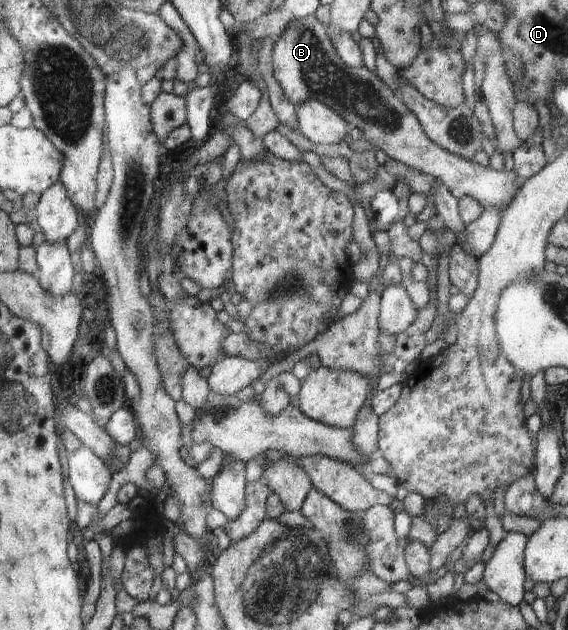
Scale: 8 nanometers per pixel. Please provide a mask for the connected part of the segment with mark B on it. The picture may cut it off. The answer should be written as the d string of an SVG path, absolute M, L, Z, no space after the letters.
M314 16L292 18L286 31L274 42L272 68L284 97L292 105L296 107L314 99L333 108L352 128L362 131L362 138L376 145L393 161L440 179L455 199L471 196L484 209L496 207L503 213L522 187L517 186L517 176L520 175L514 169L497 171L490 166L482 167L472 159L458 157L431 141L414 113L405 107L400 95L392 91L376 73L370 73L364 67L352 69L345 64L334 48L328 27Z

